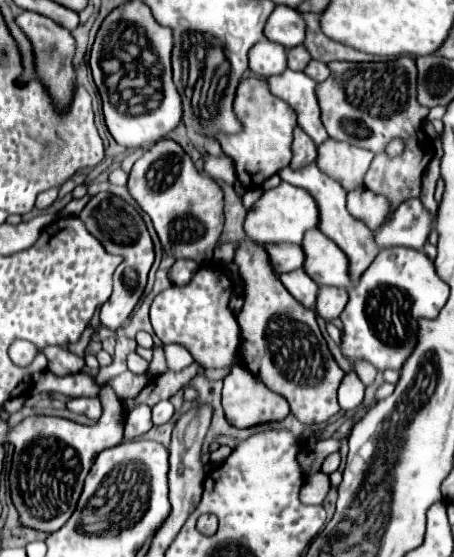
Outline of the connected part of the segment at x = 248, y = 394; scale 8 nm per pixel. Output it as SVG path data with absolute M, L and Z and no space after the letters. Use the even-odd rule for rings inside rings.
M234 366L232 372L224 378L224 390L222 390L222 406L226 420L236 428L250 428L262 422L278 422L284 416L288 416L290 406L284 396L272 392L262 380L258 380L250 370L244 366Z

